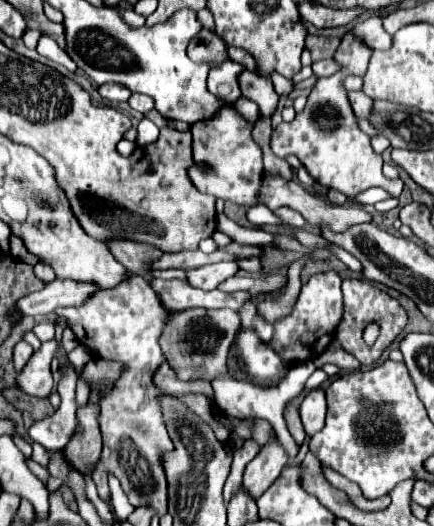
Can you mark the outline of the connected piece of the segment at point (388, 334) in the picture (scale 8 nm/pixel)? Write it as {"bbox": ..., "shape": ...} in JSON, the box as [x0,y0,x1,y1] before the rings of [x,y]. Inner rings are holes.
{"bbox":[337,279,407,369],"shape":[[[345,279],[343,281],[343,299],[345,299],[345,317],[341,321],[341,327],[337,329],[337,341],[341,343],[341,347],[345,351],[355,355],[363,363],[365,369],[371,369],[381,359],[383,351],[387,347],[391,347],[391,343],[397,339],[397,335],[405,329],[405,325],[407,325],[407,311],[387,291],[371,285],[369,281],[363,281],[363,279]],[[371,321],[381,325],[381,335],[379,335],[379,339],[377,339],[377,343],[373,347],[367,347],[363,343],[363,329]]]}

